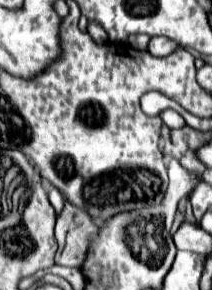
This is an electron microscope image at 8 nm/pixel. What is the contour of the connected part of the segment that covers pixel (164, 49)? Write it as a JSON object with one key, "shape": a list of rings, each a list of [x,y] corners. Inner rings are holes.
{"shape":[[[153,37],[149,43],[149,53],[157,55],[157,57],[167,57],[171,53],[175,53],[179,49],[179,45],[167,37]]]}

